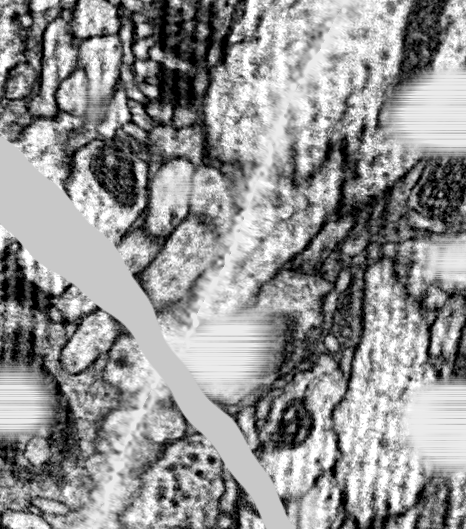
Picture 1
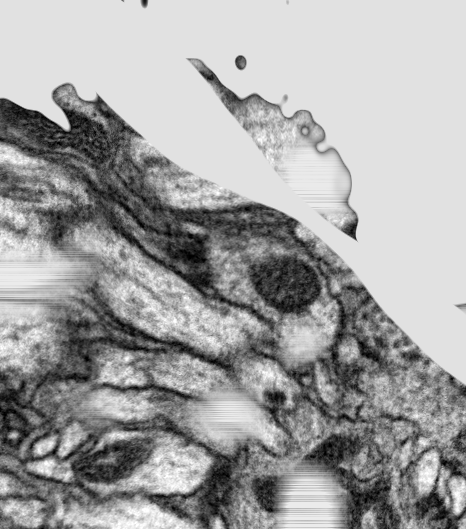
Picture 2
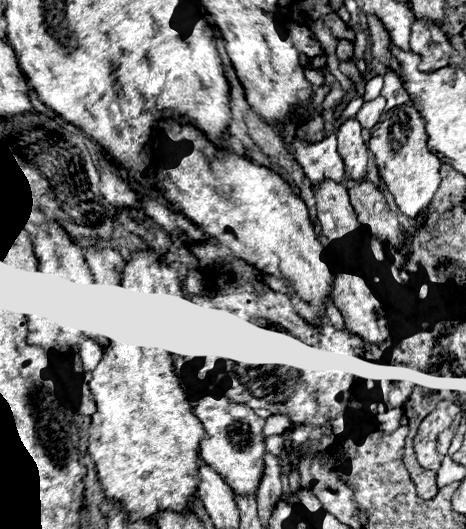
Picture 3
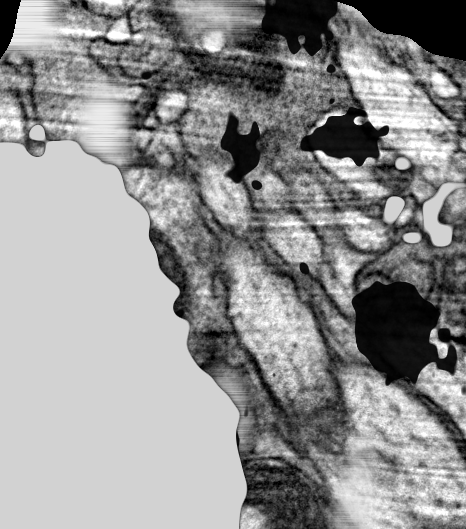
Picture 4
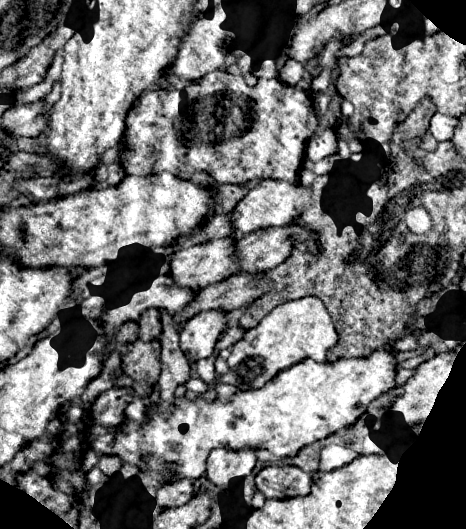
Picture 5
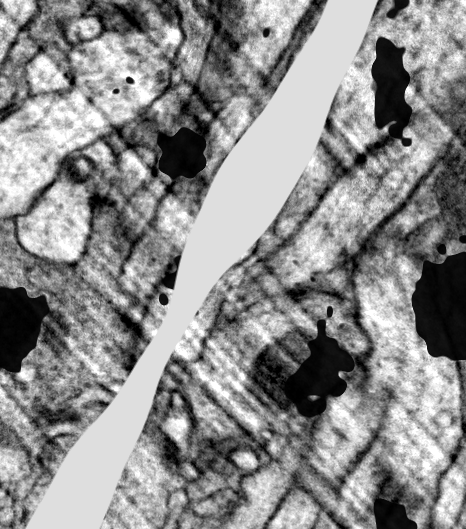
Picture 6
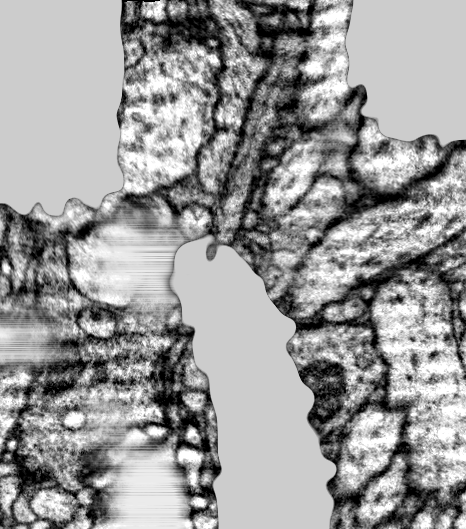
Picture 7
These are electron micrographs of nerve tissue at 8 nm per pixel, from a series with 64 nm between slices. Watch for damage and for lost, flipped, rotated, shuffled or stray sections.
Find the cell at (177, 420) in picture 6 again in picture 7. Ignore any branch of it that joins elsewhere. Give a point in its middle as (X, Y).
(190, 460)

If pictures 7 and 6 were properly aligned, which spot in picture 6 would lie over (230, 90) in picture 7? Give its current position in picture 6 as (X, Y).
(188, 54)

